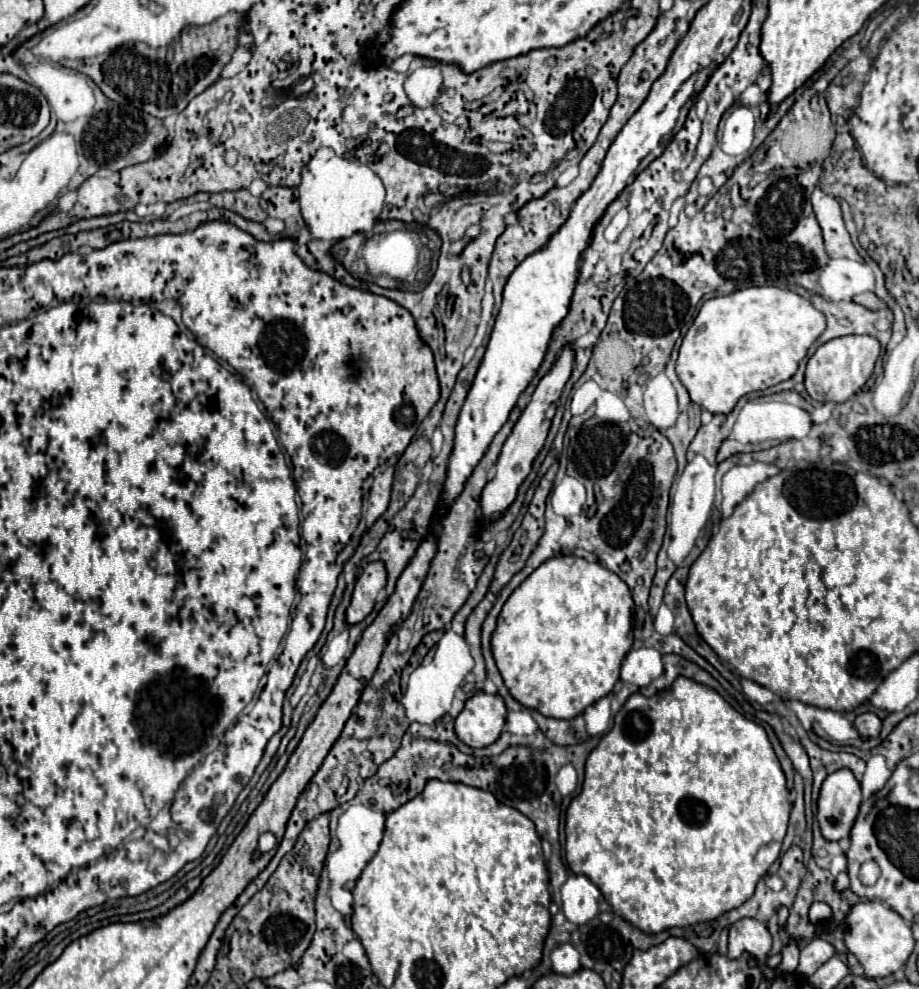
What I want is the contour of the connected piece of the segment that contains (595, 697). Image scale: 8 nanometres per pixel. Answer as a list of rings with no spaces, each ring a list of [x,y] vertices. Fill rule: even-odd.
[[[556,556],[556,558],[550,558],[546,560],[542,566],[538,566],[514,592],[512,596],[506,600],[500,616],[498,616],[498,626],[492,634],[492,652],[494,652],[494,660],[496,660],[496,666],[504,678],[504,684],[508,686],[510,694],[524,706],[528,708],[534,708],[538,710],[540,714],[544,716],[552,716],[552,718],[576,718],[578,714],[582,714],[588,706],[592,706],[594,702],[598,702],[600,698],[608,696],[616,682],[620,680],[620,666],[622,666],[622,660],[626,658],[626,654],[630,652],[632,648],[632,610],[634,610],[634,600],[632,600],[632,594],[628,590],[628,586],[610,570],[606,570],[602,564],[592,564],[584,558],[578,558],[578,556]]]

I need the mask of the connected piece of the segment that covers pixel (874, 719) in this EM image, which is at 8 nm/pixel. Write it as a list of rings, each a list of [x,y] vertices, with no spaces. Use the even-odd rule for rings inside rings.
[[[868,712],[868,714],[860,714],[860,716],[854,720],[854,724],[856,724],[856,728],[858,728],[858,732],[860,732],[862,738],[876,738],[876,736],[880,734],[882,720],[880,720],[876,714]]]

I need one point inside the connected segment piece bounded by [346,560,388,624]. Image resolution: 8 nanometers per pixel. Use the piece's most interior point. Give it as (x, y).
(373, 579)

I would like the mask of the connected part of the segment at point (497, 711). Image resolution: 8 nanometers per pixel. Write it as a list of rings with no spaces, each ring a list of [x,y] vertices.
[[[480,692],[472,696],[456,718],[456,734],[470,748],[494,744],[506,726],[506,706],[500,696]]]

